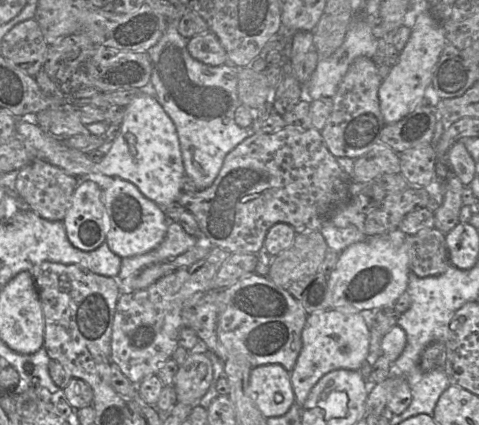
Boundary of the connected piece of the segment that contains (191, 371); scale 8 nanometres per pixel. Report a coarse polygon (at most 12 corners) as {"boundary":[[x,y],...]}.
{"boundary":[[190,352],[174,379],[177,402],[194,407],[208,391],[213,365]]}

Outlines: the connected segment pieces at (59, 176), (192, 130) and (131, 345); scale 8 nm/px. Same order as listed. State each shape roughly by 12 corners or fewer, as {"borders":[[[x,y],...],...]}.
{"borders":[[[44,159],[17,174],[28,207],[64,221],[78,179]],[[170,22],[148,55],[185,175],[210,187],[252,135],[238,68],[194,59]],[[231,253],[119,295],[111,363],[136,386],[174,354],[182,309]]]}

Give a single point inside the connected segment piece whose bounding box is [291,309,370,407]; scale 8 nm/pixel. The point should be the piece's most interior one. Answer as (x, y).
(331, 340)

